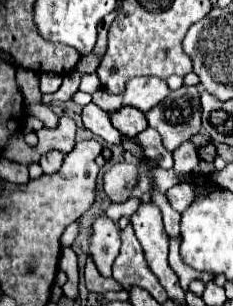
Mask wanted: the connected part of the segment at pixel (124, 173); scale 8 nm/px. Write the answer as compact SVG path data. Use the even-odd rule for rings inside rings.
M129 163L113 165L103 177L105 193L109 195L109 199L115 203L127 201L137 183L137 179L133 177L137 177L137 167L129 167Z

